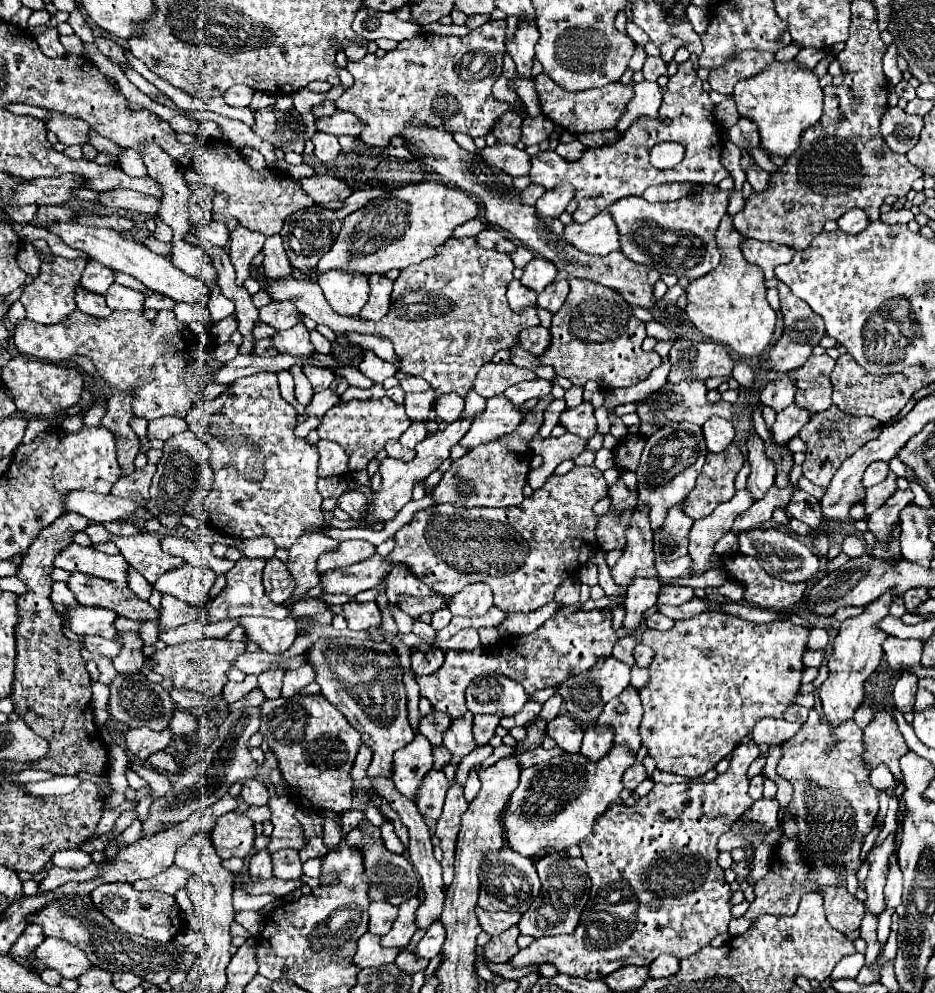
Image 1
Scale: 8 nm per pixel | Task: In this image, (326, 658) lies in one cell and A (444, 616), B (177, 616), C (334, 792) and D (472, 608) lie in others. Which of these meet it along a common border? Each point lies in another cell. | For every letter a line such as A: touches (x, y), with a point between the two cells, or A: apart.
A: apart
B: apart
C: touches (342, 716)
D: apart

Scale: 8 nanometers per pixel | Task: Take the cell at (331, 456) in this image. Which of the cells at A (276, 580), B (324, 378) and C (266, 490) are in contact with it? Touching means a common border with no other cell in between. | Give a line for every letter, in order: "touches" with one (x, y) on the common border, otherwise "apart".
A: apart
B: apart
C: touches (318, 461)

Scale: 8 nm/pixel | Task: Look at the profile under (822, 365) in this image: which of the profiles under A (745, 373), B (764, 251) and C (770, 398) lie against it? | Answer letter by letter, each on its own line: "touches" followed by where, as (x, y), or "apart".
A: apart
B: apart
C: touches (793, 386)

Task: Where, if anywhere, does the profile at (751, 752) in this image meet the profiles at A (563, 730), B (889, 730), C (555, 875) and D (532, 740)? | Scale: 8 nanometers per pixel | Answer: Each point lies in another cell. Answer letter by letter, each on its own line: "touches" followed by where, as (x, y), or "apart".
A: apart
B: apart
C: touches (583, 909)
D: apart

